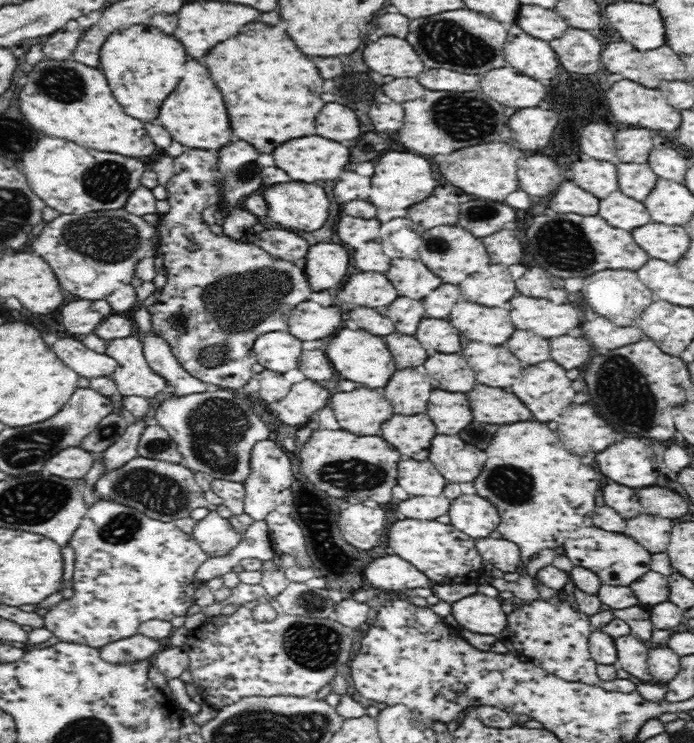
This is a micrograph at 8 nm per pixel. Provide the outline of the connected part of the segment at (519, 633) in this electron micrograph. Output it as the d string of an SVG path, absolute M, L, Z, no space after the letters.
M562 597L532 601L519 601L520 606L507 614L507 628L498 634L508 653L522 661L530 662L566 681L582 682L598 685L608 692L632 693L637 691L637 682L633 679L604 681L597 675L597 665L589 650L589 639L594 629L590 625L589 616L574 609Z

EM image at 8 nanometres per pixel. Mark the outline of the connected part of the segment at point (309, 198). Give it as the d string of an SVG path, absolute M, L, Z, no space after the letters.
M286 182L286 184L274 184L266 192L260 191L266 198L268 218L272 222L282 224L290 230L304 230L312 232L324 226L324 222L330 216L330 200L326 192L318 184L300 184L300 182Z

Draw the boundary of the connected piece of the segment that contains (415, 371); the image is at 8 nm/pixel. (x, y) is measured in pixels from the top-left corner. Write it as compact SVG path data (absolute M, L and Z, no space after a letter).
M422 366L396 370L392 380L384 386L384 396L392 402L396 414L420 414L426 412L428 394L432 390L430 378Z

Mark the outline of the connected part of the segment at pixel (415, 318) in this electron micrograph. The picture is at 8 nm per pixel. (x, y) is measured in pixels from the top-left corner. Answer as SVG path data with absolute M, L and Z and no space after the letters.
M396 298L390 306L384 306L380 308L380 312L384 316L388 316L398 332L404 332L404 334L416 334L416 328L418 328L418 322L424 318L424 306L422 302L418 300L410 300L410 298Z

